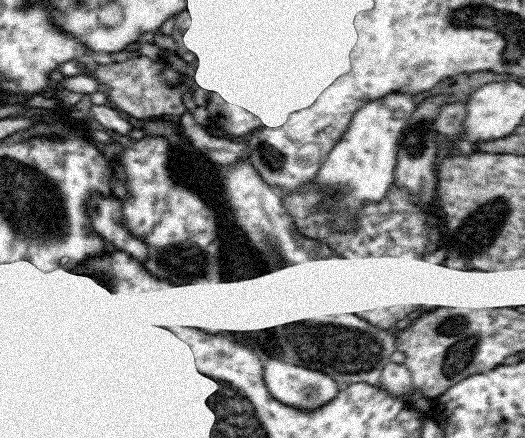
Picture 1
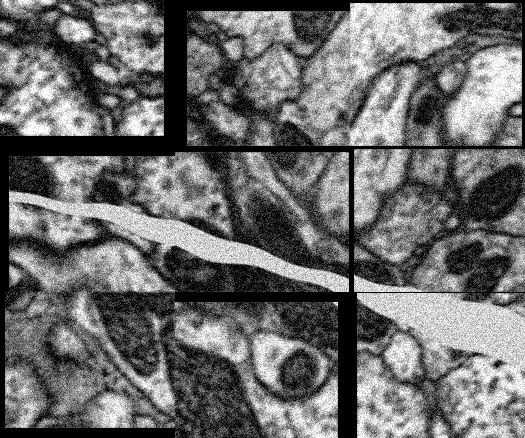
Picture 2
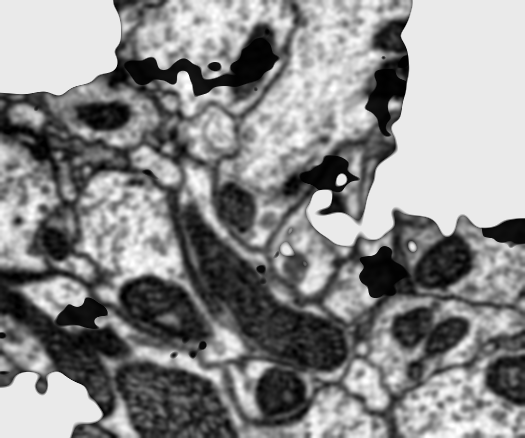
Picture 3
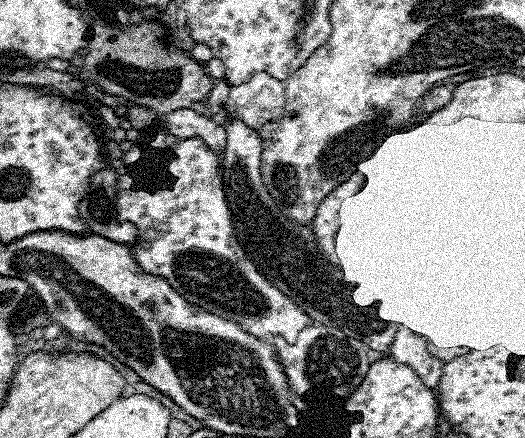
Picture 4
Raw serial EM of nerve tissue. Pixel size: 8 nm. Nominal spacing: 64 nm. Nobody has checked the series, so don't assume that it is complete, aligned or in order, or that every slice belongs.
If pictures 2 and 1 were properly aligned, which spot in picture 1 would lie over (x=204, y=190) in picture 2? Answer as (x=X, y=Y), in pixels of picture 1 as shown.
(x=195, y=209)

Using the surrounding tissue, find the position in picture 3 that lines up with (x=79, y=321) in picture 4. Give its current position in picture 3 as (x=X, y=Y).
(x=31, y=351)

